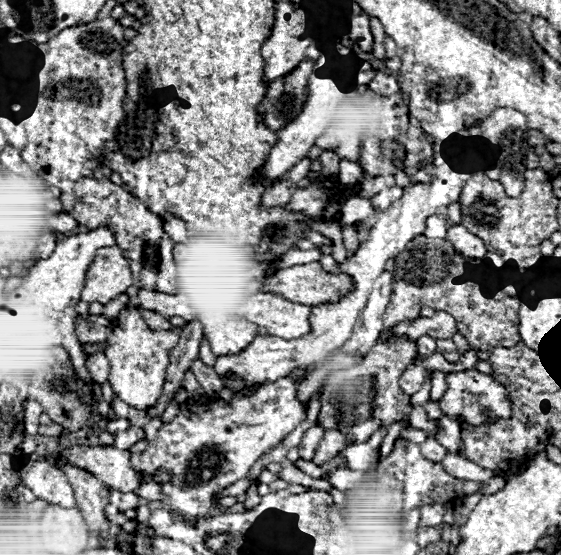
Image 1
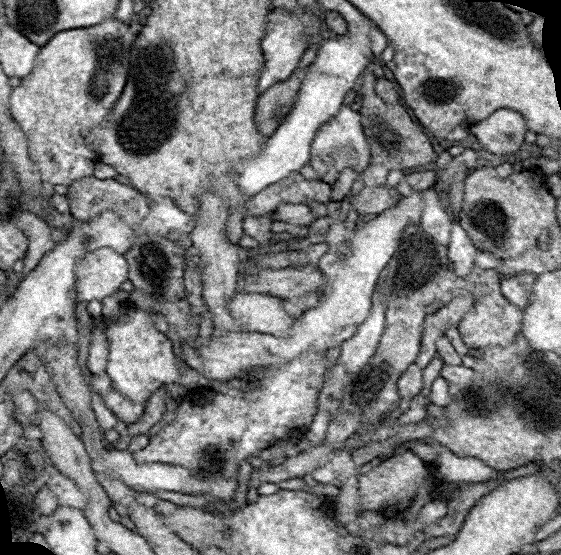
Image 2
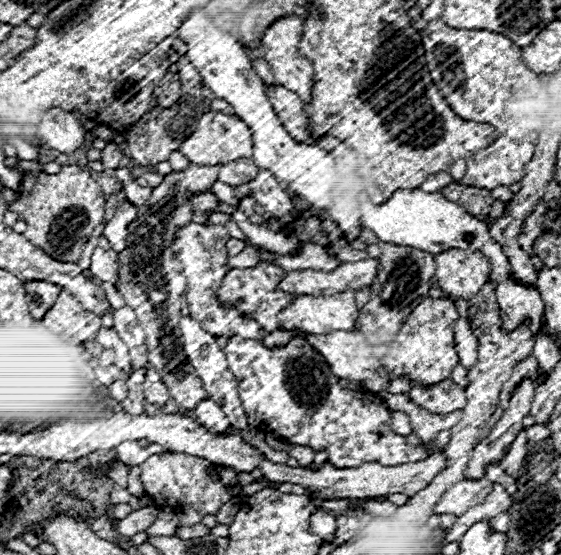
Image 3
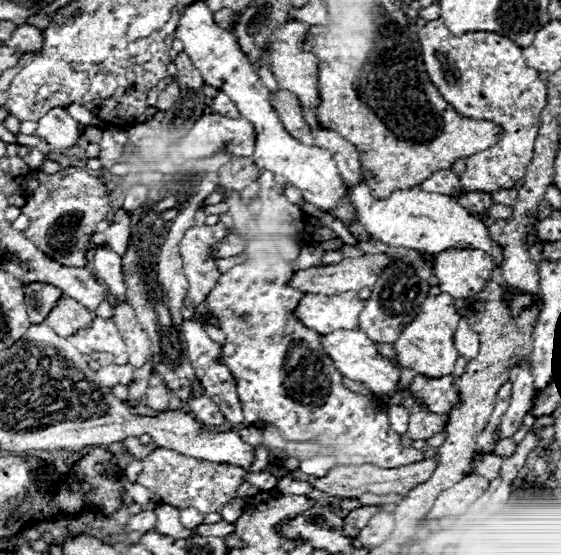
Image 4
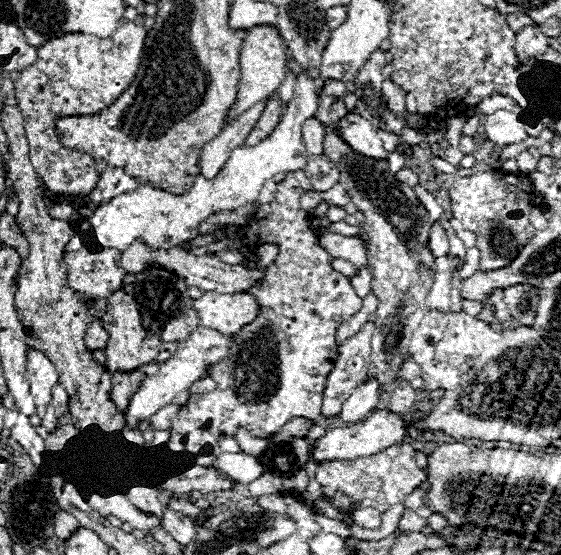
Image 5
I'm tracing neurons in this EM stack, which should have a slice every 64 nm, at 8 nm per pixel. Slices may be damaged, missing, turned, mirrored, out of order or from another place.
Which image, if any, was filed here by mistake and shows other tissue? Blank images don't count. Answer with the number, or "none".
none

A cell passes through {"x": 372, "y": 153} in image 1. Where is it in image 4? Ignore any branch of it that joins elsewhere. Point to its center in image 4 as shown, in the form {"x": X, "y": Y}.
{"x": 152, "y": 140}

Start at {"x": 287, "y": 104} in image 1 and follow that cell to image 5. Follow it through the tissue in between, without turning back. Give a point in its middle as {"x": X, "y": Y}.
{"x": 273, "y": 111}

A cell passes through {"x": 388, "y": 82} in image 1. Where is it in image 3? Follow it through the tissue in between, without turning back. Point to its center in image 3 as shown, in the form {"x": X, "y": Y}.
{"x": 168, "y": 98}

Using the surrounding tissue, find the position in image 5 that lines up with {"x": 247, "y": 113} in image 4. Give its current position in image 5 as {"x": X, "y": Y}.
{"x": 313, "y": 113}

